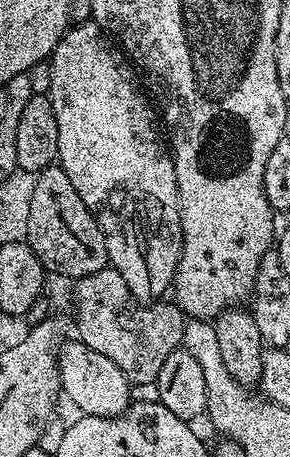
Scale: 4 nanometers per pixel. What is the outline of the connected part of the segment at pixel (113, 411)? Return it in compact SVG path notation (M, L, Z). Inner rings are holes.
M80 340L62 341L57 352L57 367L61 377L61 394L69 397L69 402L82 415L90 418L114 418L124 414L131 405L129 377L119 372L118 366L107 356L87 348Z

